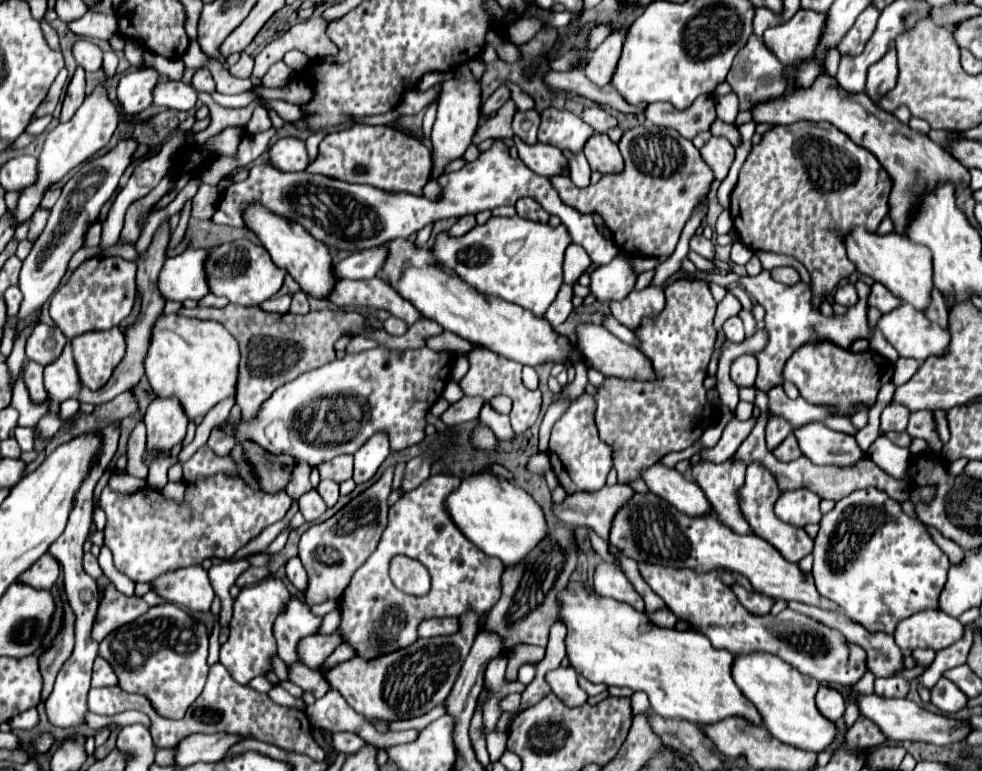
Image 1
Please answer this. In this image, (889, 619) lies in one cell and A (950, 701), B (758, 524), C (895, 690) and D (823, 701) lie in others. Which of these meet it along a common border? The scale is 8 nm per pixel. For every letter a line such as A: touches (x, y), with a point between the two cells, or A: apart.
A: apart
B: touches (813, 546)
C: apart
D: apart

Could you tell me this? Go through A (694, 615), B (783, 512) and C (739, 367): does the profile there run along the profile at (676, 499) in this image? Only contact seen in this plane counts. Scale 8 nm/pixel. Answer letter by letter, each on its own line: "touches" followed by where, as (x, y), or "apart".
A: apart
B: apart
C: apart

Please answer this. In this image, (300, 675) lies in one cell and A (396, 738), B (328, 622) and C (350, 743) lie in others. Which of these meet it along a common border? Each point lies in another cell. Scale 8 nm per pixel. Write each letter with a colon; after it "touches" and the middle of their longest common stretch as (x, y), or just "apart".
A: touches (324, 693)
B: apart
C: apart

